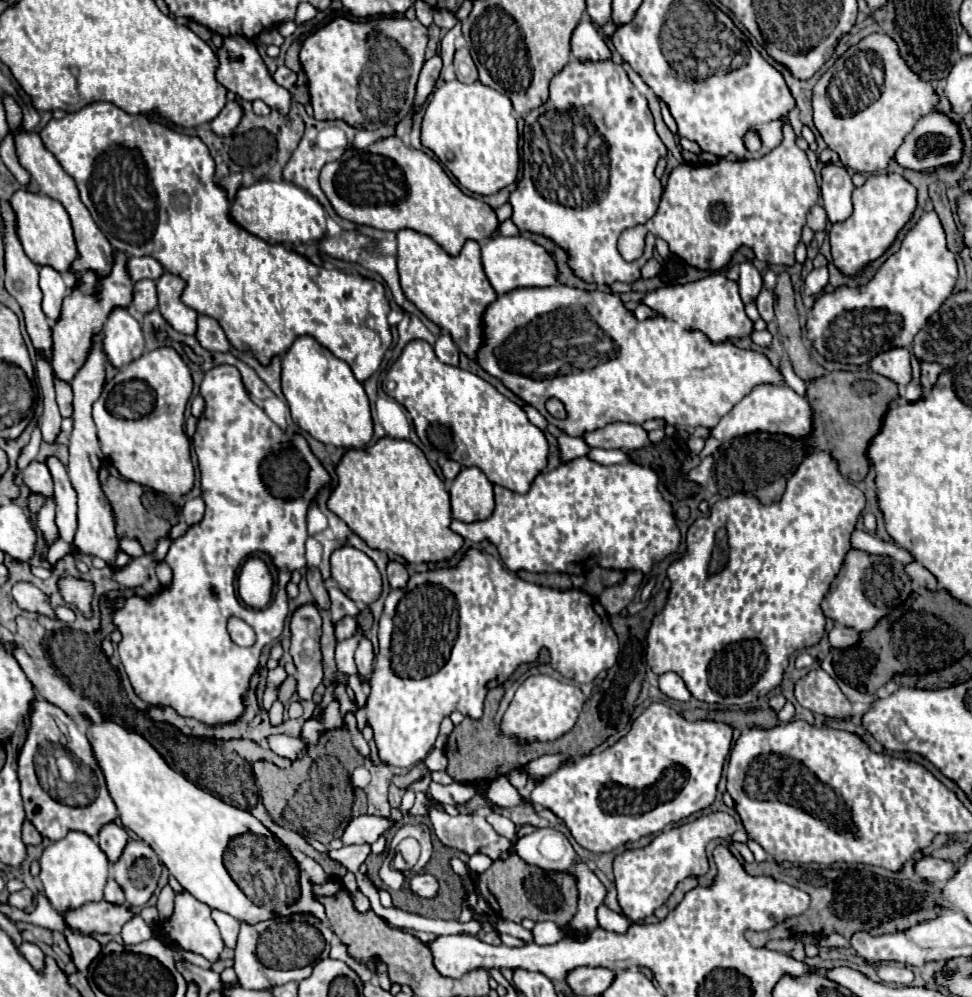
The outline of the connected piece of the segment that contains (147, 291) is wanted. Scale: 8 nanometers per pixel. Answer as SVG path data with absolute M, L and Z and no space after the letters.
M140 280L134 284L134 294L132 294L132 306L140 314L148 314L156 308L156 282L154 280Z

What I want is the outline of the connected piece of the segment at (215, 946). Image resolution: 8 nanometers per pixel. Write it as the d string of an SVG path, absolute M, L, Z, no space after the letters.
M188 892L176 896L174 914L162 924L162 940L176 942L210 962L216 962L224 950L218 926L210 916L210 906L198 902Z

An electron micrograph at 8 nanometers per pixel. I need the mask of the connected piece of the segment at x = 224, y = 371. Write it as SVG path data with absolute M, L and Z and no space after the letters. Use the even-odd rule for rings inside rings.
M222 364L208 370L202 380L200 394L206 402L206 408L198 420L192 444L198 456L202 498L206 502L204 518L192 528L188 528L188 532L182 538L172 540L170 550L164 558L164 562L168 562L168 566L172 568L172 582L168 586L162 586L160 592L154 592L148 598L134 594L130 598L110 600L110 606L112 620L122 634L118 654L134 692L148 704L172 706L184 718L194 718L202 724L216 726L230 724L242 718L242 714L246 712L244 694L250 690L250 678L258 670L262 648L282 634L284 620L288 616L286 584L290 580L290 572L306 566L304 558L304 542L308 538L306 510L308 504L316 498L318 490L330 482L330 476L316 460L316 456L306 452L308 444L300 434L286 436L266 416L266 412L250 400L248 392L242 386L240 372L234 366ZM254 552L268 554L274 562L274 568L278 570L278 590L264 610L256 610L242 604L234 590L234 582L238 576L238 568L242 566L242 560L250 558ZM232 616L244 620L254 628L256 632L254 646L240 648L230 640L226 624Z

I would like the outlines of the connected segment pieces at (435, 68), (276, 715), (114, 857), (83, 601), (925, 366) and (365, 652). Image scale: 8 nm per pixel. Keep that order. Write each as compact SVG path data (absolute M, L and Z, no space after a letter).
M432 56L430 60L424 62L424 68L420 72L420 78L418 78L418 86L416 86L416 106L420 106L428 94L434 90L434 84L438 80L438 74L440 74L440 68L442 68L442 60L440 56Z
M276 700L268 711L271 724L274 724L274 726L279 726L283 722L283 712L283 704Z
M114 822L106 824L98 834L98 846L108 856L110 864L120 860L126 844L128 844L128 832L122 826L116 826Z
M68 578L60 582L60 592L66 598L66 602L74 604L78 610L84 612L84 616L90 616L90 600L94 594L92 582L80 580L80 578Z
M920 362L920 388L922 392L928 392L928 388L932 388L932 380L936 380L936 376L942 372L944 368L936 362Z
M368 638L360 640L358 648L356 648L356 666L358 666L358 674L368 678L372 674L372 664L374 664L374 652L372 652L372 642Z

